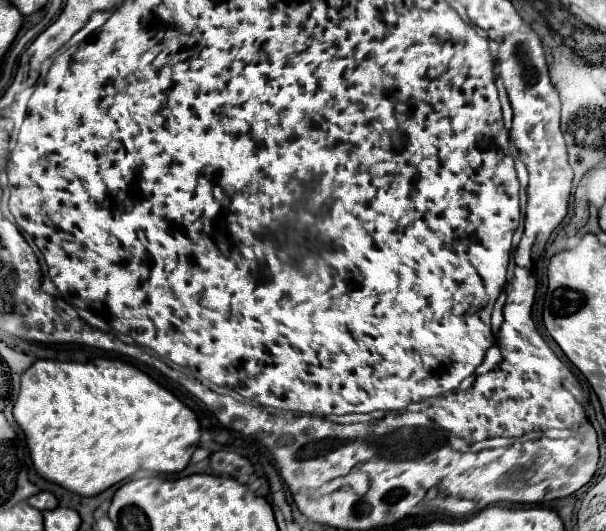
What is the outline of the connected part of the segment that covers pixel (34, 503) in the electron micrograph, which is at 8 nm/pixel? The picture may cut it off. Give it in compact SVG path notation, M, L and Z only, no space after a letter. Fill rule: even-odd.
M40 491L40 493L36 493L34 497L30 497L30 499L28 499L28 503L32 507L40 509L40 511L58 506L58 500L54 497L54 495L52 495L52 493L48 493L48 491Z

